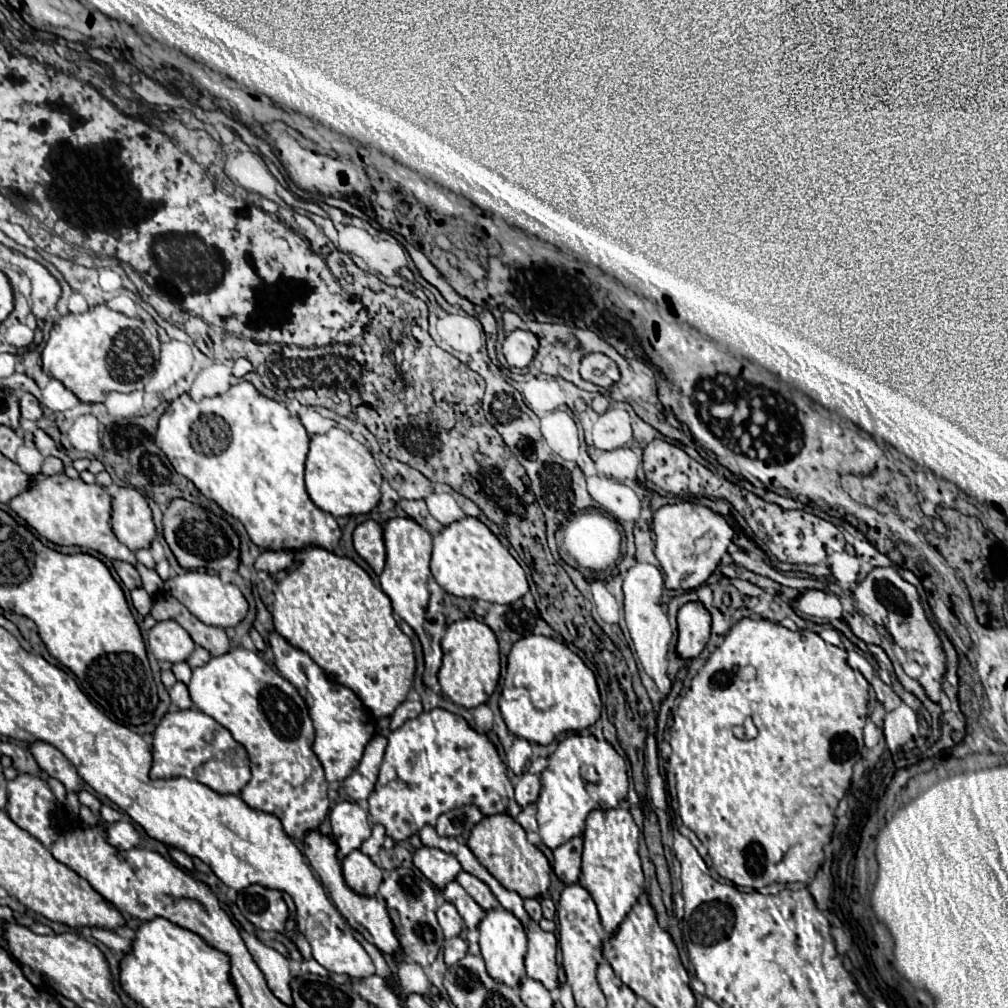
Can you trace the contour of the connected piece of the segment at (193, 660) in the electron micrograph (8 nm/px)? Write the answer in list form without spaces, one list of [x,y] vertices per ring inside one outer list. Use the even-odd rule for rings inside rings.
[[[196,646],[196,650],[194,650],[192,656],[188,658],[188,664],[190,664],[190,668],[198,668],[198,666],[204,666],[208,660],[210,660],[210,654],[208,654],[204,648]]]

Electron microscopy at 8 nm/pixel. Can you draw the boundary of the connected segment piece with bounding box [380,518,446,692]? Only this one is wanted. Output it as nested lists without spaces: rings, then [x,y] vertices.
[[[392,518],[384,526],[384,546],[386,546],[386,566],[384,572],[380,574],[380,586],[384,594],[392,600],[394,614],[400,616],[406,624],[410,624],[410,628],[418,634],[426,660],[422,682],[426,688],[438,692],[436,674],[442,664],[440,640],[446,630],[446,616],[444,616],[444,590],[430,574],[432,536],[412,518]]]

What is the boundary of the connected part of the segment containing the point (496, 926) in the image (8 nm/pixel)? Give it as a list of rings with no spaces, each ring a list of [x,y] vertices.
[[[494,908],[486,912],[486,918],[478,926],[480,930],[480,952],[486,962],[486,972],[510,988],[518,988],[524,980],[524,956],[526,956],[526,934],[518,918],[504,908]]]

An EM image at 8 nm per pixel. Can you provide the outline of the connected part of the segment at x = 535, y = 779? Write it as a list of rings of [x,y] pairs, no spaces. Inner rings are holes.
[[[524,772],[518,780],[518,784],[514,786],[516,790],[516,802],[524,808],[532,802],[538,800],[538,794],[540,794],[540,776],[536,774],[530,774],[530,772]]]

